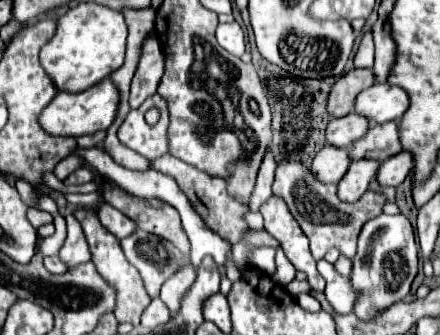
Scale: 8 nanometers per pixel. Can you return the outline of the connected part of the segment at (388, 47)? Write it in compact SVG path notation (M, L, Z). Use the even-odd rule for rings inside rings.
M379 16L373 26L373 38L375 38L375 84L381 84L387 80L387 72L395 64L395 42L391 40L389 20L385 16Z

